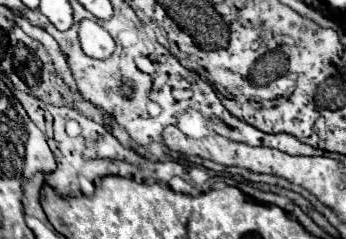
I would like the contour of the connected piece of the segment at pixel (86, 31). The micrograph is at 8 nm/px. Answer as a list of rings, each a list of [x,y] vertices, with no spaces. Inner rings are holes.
[[[81,20],[79,22],[79,42],[87,56],[91,58],[109,58],[115,50],[115,42],[111,34],[99,26],[95,20]]]

